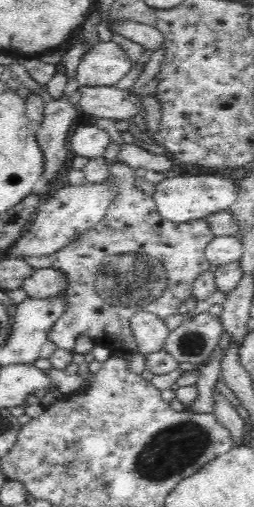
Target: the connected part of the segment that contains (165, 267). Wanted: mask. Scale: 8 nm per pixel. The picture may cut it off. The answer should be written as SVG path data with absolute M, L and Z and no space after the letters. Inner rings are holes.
M117 159L112 160L109 168L110 183L118 187L118 196L108 206L106 216L82 236L76 237L58 252L48 256L28 256L27 264L32 268L53 267L68 278L67 310L50 330L48 341L57 348L75 352L76 340L88 336L96 346L109 349L112 354L136 353L138 344L133 338L131 319L138 312L152 312L164 320L167 316L178 314L178 308L194 298L193 284L202 274L210 270L209 261L205 258L206 245L215 237L209 224L202 219L176 223L160 217L153 199L135 185L135 169Z

